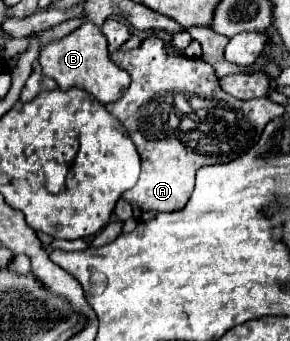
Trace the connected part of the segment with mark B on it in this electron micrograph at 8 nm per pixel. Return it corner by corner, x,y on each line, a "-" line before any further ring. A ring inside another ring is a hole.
90,22
82,24
66,38
46,44
40,52
38,62
42,66
42,74
46,74
48,78
54,78
58,82
58,88
62,88
62,90
68,90
72,86
84,88
102,104
120,100
130,86
130,74
110,60
106,36
100,32
98,26
94,26

